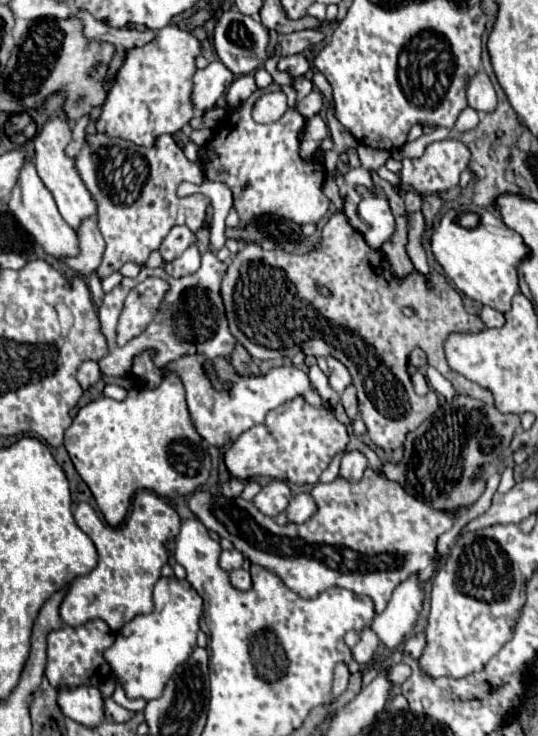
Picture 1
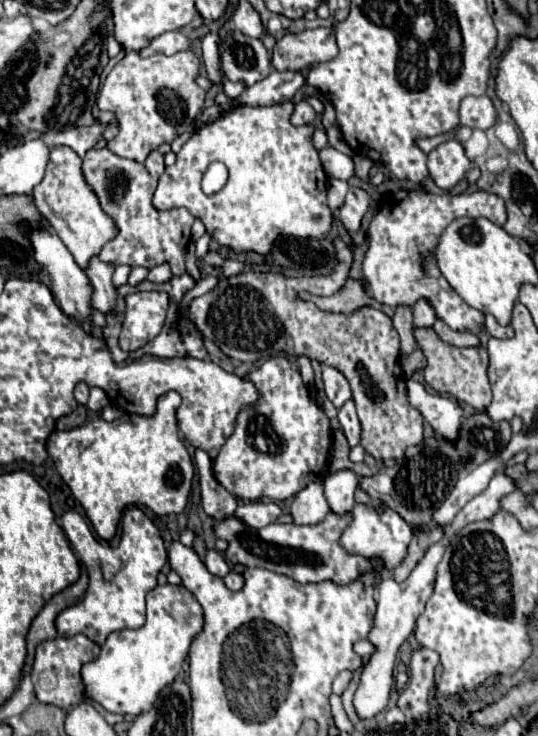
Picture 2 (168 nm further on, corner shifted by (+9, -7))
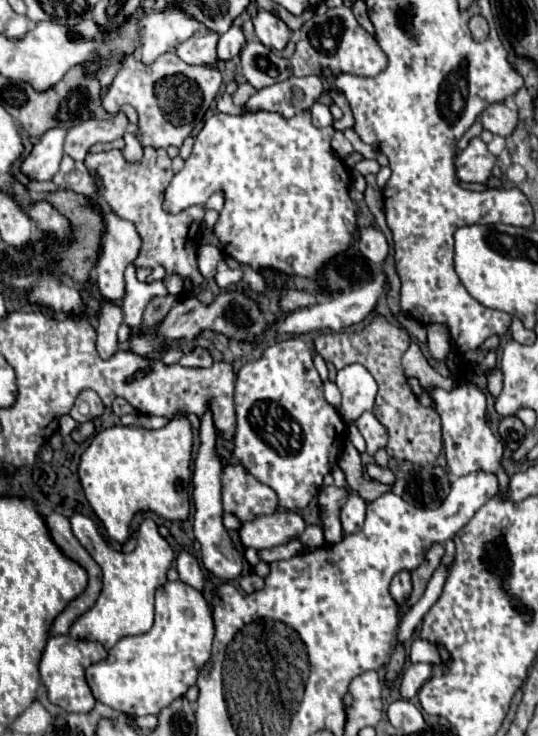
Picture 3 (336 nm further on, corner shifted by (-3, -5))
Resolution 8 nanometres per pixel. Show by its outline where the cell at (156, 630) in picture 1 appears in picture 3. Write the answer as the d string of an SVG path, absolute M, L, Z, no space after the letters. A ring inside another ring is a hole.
M176 580L156 590L156 616L150 632L114 644L108 658L86 668L86 682L96 700L124 714L158 714L196 684L200 668L210 660L214 620L204 596Z

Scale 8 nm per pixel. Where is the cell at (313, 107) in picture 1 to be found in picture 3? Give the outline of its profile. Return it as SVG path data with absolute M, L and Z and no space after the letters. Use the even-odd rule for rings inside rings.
M316 102L316 104L314 104L312 108L310 108L310 112L312 112L312 124L314 124L316 128L324 128L324 126L332 126L334 118L332 118L332 114L330 114L328 106L324 106L324 104Z

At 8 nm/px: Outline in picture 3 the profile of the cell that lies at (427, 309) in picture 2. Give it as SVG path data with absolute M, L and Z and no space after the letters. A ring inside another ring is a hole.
M430 326L428 328L428 340L426 340L428 352L434 360L444 362L448 352L450 352L450 338L448 338L448 330L444 330L444 326Z

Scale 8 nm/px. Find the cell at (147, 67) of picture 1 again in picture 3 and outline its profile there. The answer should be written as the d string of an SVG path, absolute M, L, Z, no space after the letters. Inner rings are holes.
M162 54L154 64L142 64L130 56L120 72L116 74L108 94L102 98L102 108L114 114L120 106L130 104L138 112L138 128L142 132L142 146L182 146L184 138L190 136L192 128L204 120L204 114L222 86L218 70L204 66L190 66L176 54Z

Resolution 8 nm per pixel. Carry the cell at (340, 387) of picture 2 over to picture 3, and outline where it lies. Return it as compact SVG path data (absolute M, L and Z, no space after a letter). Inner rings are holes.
M350 364L338 370L336 386L342 394L342 404L338 412L346 422L356 422L356 418L372 410L378 384L362 364Z

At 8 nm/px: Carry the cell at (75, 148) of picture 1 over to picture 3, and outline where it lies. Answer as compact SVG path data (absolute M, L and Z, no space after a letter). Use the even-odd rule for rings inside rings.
M118 112L110 120L82 122L82 124L68 130L64 150L74 160L84 160L84 156L88 154L88 150L94 144L114 142L116 138L122 138L122 134L126 132L126 126L128 126L128 118L124 112Z

